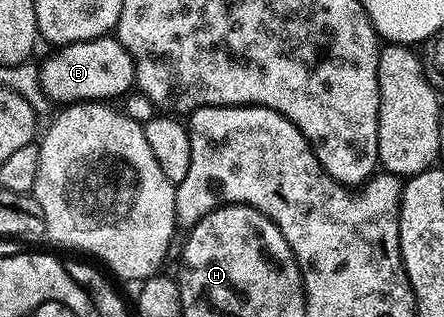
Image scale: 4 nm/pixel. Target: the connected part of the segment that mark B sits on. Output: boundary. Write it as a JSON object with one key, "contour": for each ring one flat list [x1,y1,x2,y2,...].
{"contour":[[116,36,92,38,86,42,71,42,52,51,54,54,40,63,41,83,45,93,57,104,120,99,134,89,136,70,133,57]]}

